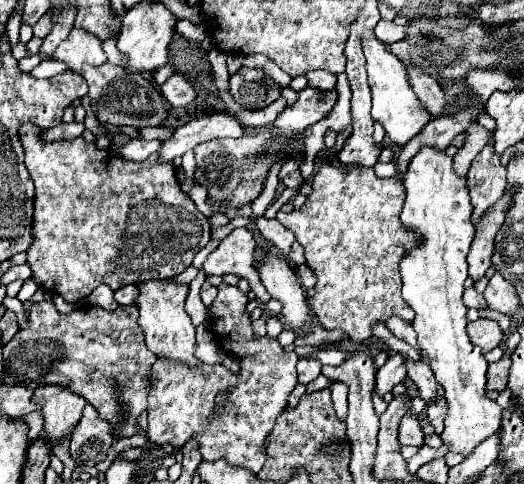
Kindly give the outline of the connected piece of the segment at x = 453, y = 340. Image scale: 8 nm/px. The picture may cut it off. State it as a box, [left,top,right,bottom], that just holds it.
[400,148,502,456]

